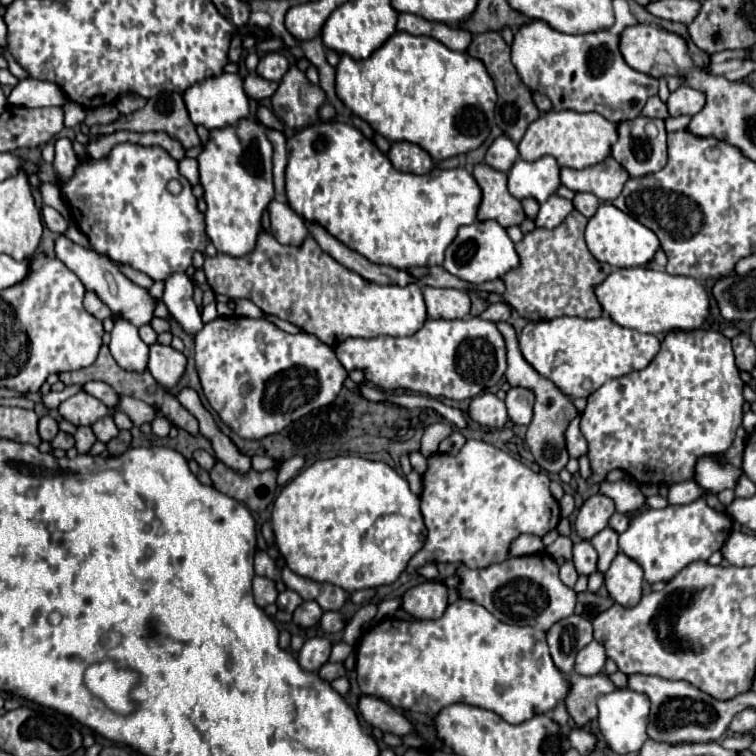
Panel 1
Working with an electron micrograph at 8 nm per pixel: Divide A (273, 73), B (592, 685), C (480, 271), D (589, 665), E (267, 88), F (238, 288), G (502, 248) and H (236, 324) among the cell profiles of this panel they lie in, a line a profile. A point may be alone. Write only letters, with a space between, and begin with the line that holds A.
A
B
C G
D
E
F
H

